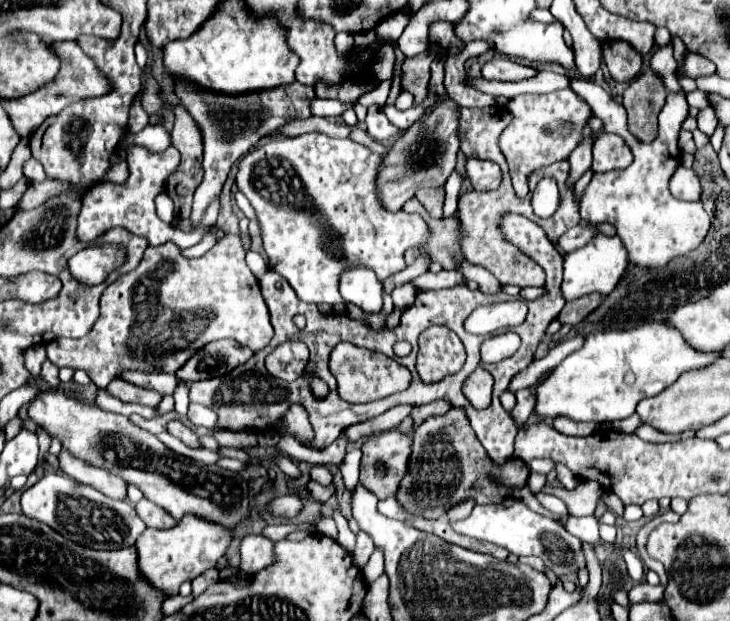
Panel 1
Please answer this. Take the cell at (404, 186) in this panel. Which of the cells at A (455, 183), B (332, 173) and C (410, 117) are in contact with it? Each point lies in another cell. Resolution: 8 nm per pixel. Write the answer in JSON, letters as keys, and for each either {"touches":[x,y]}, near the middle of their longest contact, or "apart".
{"A":{"touches":[448,178]},"B":{"touches":[379,192]},"C":{"touches":[412,124]}}

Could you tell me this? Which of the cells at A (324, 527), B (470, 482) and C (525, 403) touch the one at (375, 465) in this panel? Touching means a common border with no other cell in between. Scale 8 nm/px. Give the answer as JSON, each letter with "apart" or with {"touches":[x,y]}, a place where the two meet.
{"A":"apart","B":{"touches":[397,490]},"C":"apart"}

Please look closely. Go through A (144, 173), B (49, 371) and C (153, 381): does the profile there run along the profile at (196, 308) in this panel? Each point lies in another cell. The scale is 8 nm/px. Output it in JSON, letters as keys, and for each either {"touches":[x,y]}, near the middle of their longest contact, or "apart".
{"A":{"touches":[166,243]},"B":{"touches":[52,363]},"C":{"touches":[134,369]}}

